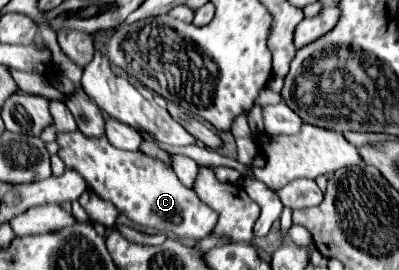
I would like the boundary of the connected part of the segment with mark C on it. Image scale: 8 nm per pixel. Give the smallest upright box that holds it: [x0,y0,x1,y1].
[57,130,217,240]

